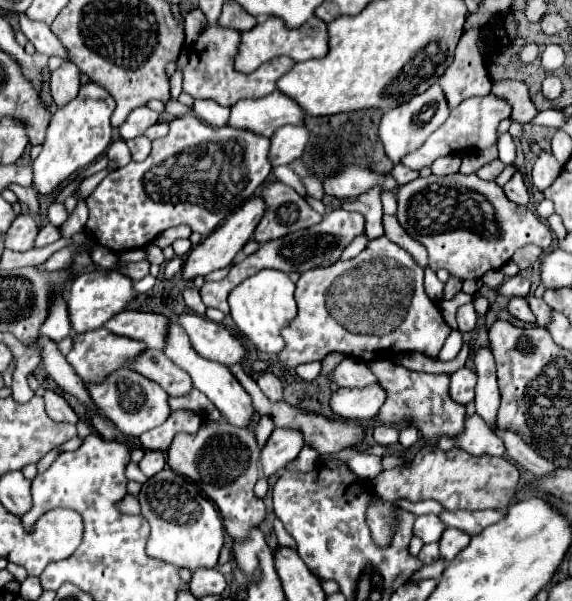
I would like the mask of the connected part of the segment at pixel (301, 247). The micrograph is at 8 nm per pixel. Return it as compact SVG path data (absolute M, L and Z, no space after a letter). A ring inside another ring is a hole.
M335 209L321 223L317 223L317 225L313 225L309 229L289 233L289 235L279 237L275 241L267 241L253 255L245 257L241 263L235 263L225 279L221 279L221 281L205 281L203 287L201 287L203 303L207 307L215 307L215 309L221 309L223 313L229 313L227 295L243 279L251 277L253 273L257 273L261 269L277 269L277 271L283 271L283 273L291 273L291 271L303 273L303 271L309 271L313 267L331 265L333 261L339 259L343 247L349 245L351 239L357 237L359 233L363 233L363 231L365 231L365 217L361 213L357 213L357 211L345 211L345 209Z

